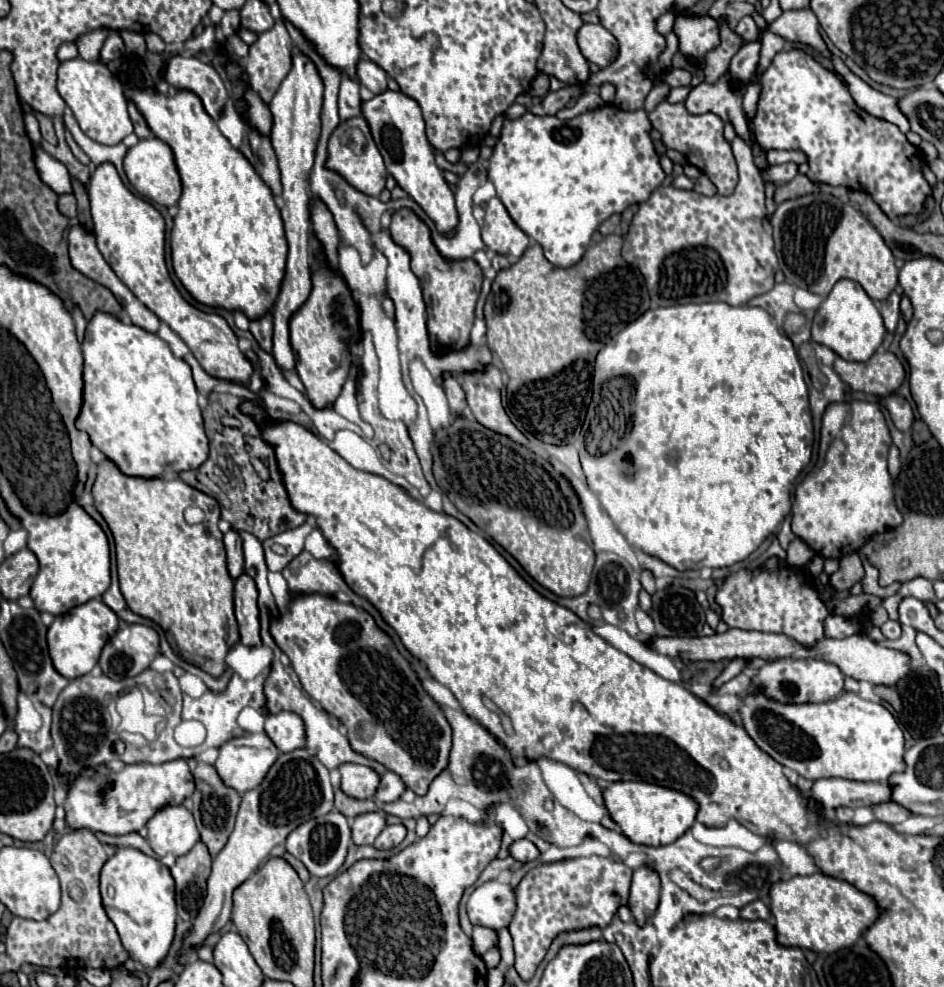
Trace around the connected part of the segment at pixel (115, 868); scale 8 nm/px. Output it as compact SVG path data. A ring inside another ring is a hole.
M118 848L102 866L100 894L104 910L116 926L130 958L138 960L146 968L156 968L168 954L176 926L174 880L170 870L160 860L136 848Z

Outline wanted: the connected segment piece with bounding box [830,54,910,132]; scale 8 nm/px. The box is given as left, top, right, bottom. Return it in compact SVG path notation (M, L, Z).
M832 54L830 60L832 60L832 64L834 64L834 70L846 80L852 98L856 100L856 104L858 104L862 110L866 110L868 114L872 114L872 116L876 116L876 118L884 118L884 120L896 124L902 132L908 132L908 130L910 130L910 122L908 122L908 118L900 112L896 98L886 96L886 94L882 94L882 92L870 88L870 86L868 86L866 82L862 82L856 74L850 72L850 68L842 62L842 58L838 58L838 56Z

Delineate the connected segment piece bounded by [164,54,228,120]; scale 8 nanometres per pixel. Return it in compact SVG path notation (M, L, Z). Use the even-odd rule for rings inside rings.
M176 54L166 64L164 80L176 90L194 92L202 100L206 112L214 120L220 118L220 112L228 98L228 90L216 68L212 68L196 56L186 58Z

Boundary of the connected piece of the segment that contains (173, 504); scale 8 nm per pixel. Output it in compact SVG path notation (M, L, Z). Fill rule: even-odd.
M106 460L100 466L96 484L92 488L92 496L98 512L110 526L118 548L116 550L118 578L128 608L132 608L134 614L150 618L152 622L162 626L172 650L182 660L202 668L214 678L222 676L224 670L228 668L226 656L240 642L240 634L232 606L234 580L228 572L222 532L218 528L220 504L212 496L206 496L204 492L184 484L180 478L142 480L124 476L110 460ZM190 506L198 506L206 514L204 522L190 526L184 520L184 510Z

